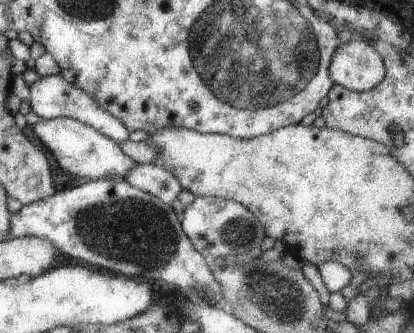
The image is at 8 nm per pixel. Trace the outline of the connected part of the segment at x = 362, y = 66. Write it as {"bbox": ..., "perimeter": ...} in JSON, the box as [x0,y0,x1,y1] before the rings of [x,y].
{"bbox":[328,36,384,91],"perimeter":[[[356,36],[339,43],[328,65],[330,81],[348,91],[368,91],[378,85],[384,75],[383,59],[373,49],[372,42]]]}

